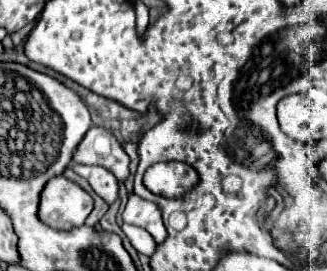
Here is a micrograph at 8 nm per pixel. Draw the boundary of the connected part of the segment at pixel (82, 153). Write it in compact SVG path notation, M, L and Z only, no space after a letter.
M91 127L85 139L79 143L75 163L83 165L101 165L109 169L119 181L125 181L129 175L129 157L123 151L121 143L113 137L111 131L103 127Z

